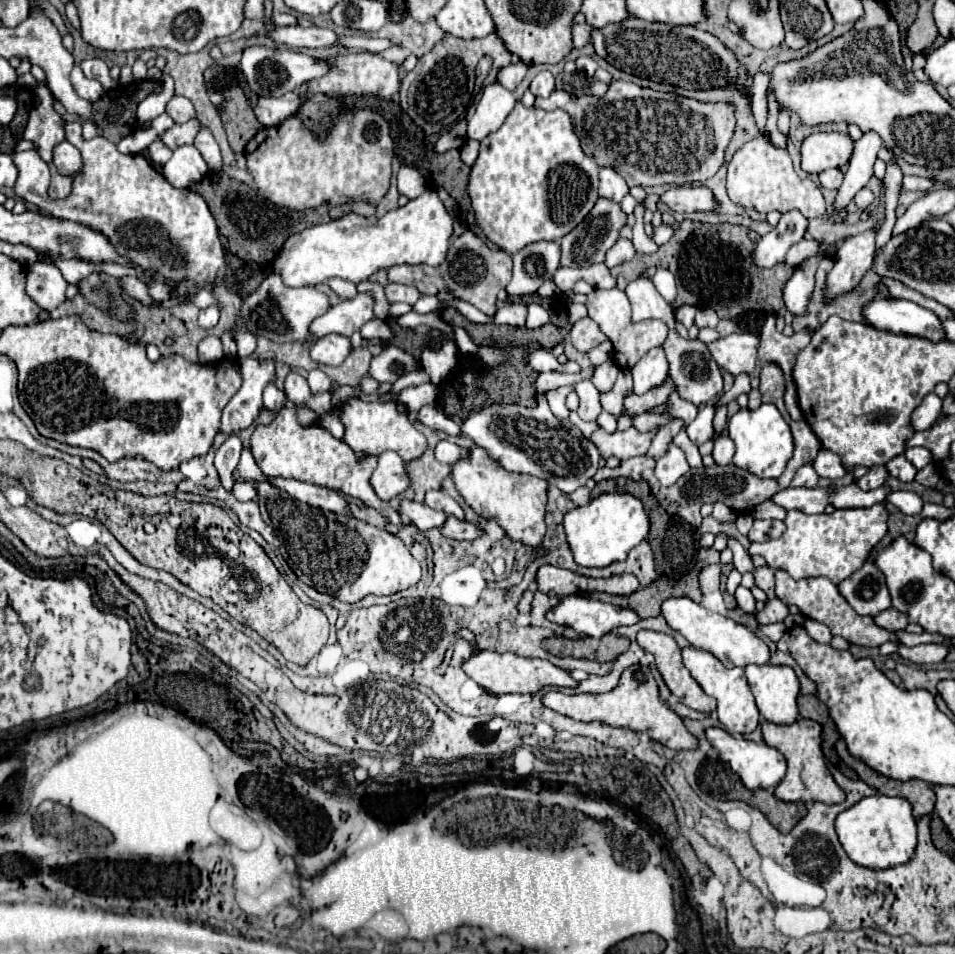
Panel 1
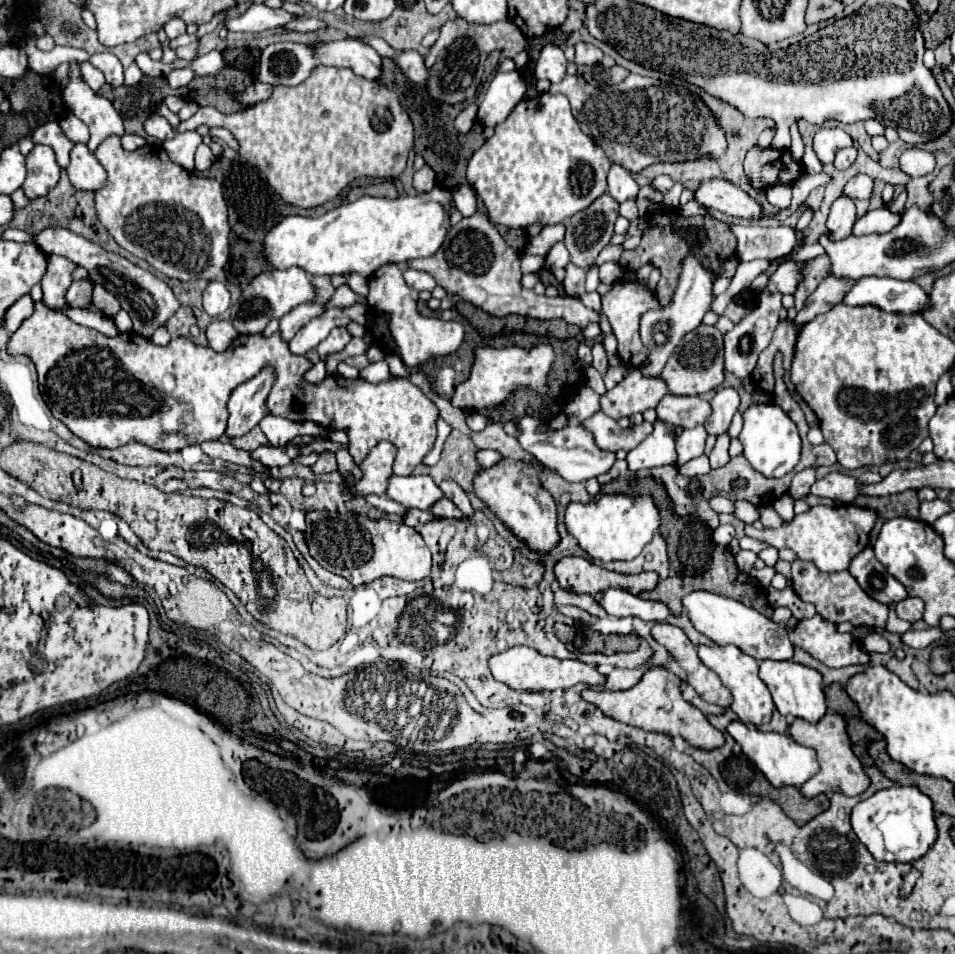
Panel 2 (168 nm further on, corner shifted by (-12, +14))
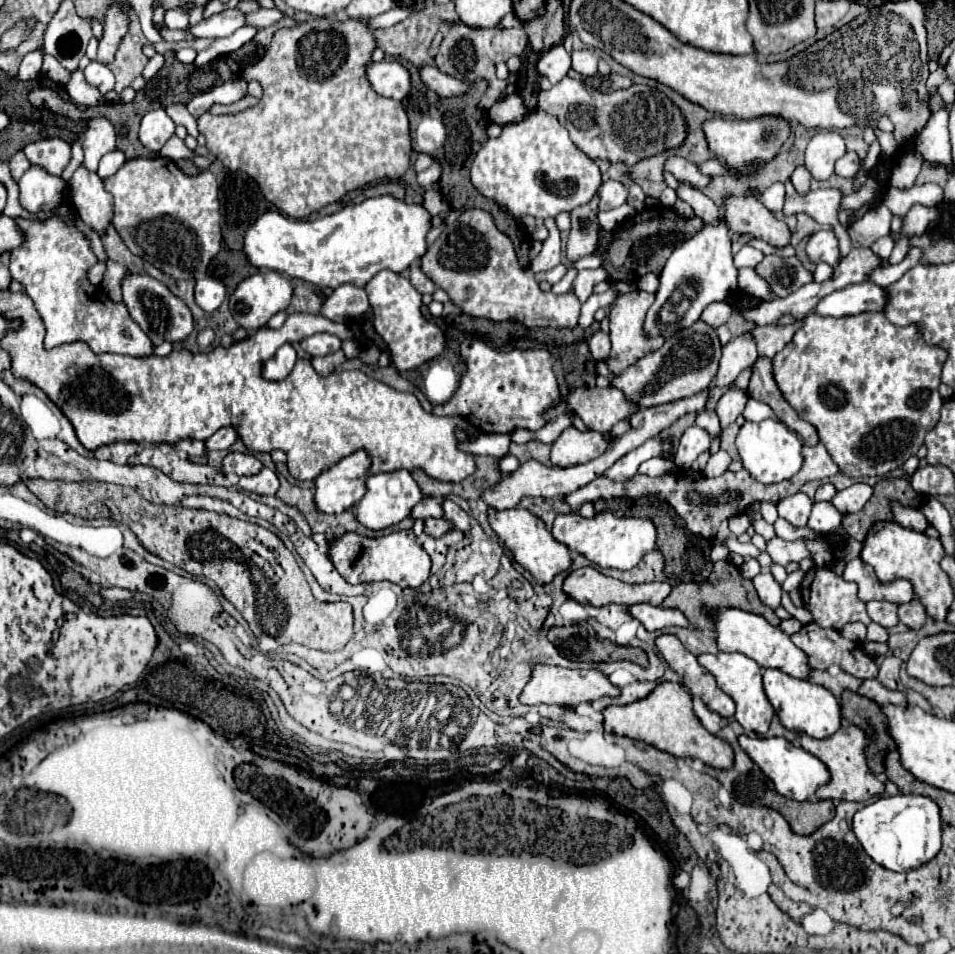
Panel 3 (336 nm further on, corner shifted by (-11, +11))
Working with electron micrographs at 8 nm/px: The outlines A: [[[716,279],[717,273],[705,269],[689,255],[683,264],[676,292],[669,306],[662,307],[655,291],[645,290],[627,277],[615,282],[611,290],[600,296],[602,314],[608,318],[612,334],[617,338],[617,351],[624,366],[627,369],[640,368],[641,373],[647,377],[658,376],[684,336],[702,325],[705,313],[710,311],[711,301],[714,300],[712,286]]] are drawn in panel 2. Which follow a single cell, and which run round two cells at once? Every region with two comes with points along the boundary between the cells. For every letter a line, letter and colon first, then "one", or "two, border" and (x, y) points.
A: two, border (662, 307), (649, 309), (640, 318), (639, 336), (649, 351), (641, 368)

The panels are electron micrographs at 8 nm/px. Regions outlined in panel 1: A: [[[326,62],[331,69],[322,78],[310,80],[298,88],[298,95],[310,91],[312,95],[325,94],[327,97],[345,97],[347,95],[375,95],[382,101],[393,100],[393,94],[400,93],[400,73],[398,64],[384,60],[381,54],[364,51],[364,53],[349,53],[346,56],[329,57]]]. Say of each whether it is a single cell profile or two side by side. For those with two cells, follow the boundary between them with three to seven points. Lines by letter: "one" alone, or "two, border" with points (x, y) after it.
A: one

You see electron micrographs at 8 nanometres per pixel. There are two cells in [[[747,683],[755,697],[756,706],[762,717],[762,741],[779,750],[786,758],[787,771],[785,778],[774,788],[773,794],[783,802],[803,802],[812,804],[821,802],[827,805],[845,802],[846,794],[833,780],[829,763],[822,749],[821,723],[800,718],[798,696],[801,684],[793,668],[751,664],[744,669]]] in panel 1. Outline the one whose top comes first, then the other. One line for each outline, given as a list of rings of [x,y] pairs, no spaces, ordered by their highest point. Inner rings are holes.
[[[751,664],[744,669],[747,683],[764,721],[790,725],[800,717],[798,696],[801,684],[793,668]]]
[[[800,717],[790,725],[777,725],[764,720],[761,723],[762,741],[779,750],[787,762],[786,776],[773,791],[778,800],[806,804],[821,802],[827,805],[845,802],[846,794],[833,780],[828,768],[829,763],[827,763],[823,753],[821,723]]]

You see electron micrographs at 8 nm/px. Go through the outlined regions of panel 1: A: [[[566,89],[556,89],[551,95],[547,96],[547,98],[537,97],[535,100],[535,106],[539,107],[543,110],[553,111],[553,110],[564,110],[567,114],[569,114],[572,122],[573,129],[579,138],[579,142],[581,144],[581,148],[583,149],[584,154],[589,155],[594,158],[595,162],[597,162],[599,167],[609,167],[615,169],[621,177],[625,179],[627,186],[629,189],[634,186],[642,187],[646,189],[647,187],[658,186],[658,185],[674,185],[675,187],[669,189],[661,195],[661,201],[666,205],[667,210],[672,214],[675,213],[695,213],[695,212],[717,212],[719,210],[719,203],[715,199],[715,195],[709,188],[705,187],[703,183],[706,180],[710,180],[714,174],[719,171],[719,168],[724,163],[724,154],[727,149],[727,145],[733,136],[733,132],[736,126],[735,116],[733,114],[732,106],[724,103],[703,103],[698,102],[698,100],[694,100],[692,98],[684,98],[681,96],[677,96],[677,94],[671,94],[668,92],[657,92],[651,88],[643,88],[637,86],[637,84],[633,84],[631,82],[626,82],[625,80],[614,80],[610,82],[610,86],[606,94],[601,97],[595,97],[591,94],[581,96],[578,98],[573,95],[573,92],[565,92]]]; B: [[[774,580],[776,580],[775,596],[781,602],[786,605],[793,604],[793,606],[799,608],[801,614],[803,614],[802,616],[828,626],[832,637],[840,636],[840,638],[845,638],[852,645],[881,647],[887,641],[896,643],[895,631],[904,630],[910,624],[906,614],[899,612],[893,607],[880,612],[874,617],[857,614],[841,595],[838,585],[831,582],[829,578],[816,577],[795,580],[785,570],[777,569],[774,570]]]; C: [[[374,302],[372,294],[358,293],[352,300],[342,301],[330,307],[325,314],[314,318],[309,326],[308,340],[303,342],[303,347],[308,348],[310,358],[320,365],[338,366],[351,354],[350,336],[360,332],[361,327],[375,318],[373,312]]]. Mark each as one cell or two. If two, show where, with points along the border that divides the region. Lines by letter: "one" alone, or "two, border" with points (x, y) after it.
A: two, border (702, 184), (694, 183), (675, 186)
B: two, border (873, 617), (872, 619), (878, 625), (889, 629), (893, 633)
C: two, border (349, 337), (338, 333), (329, 333), (308, 348)

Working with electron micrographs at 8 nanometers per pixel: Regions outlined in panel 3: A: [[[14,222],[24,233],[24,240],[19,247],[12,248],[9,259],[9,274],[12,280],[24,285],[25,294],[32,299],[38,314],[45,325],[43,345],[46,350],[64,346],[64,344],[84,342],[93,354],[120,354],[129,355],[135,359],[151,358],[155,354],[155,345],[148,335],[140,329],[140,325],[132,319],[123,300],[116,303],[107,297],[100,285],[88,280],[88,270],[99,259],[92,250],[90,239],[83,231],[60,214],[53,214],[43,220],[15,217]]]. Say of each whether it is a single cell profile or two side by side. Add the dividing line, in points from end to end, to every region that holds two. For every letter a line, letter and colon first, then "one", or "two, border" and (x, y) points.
A: one

